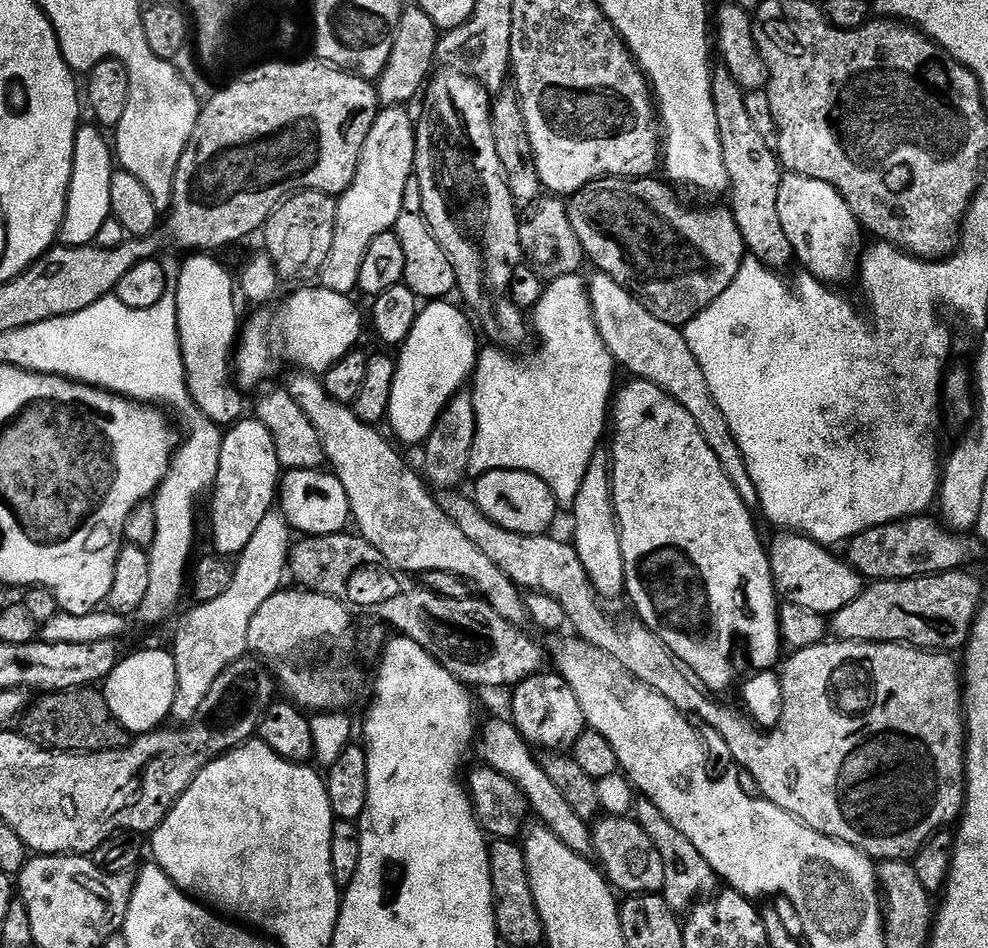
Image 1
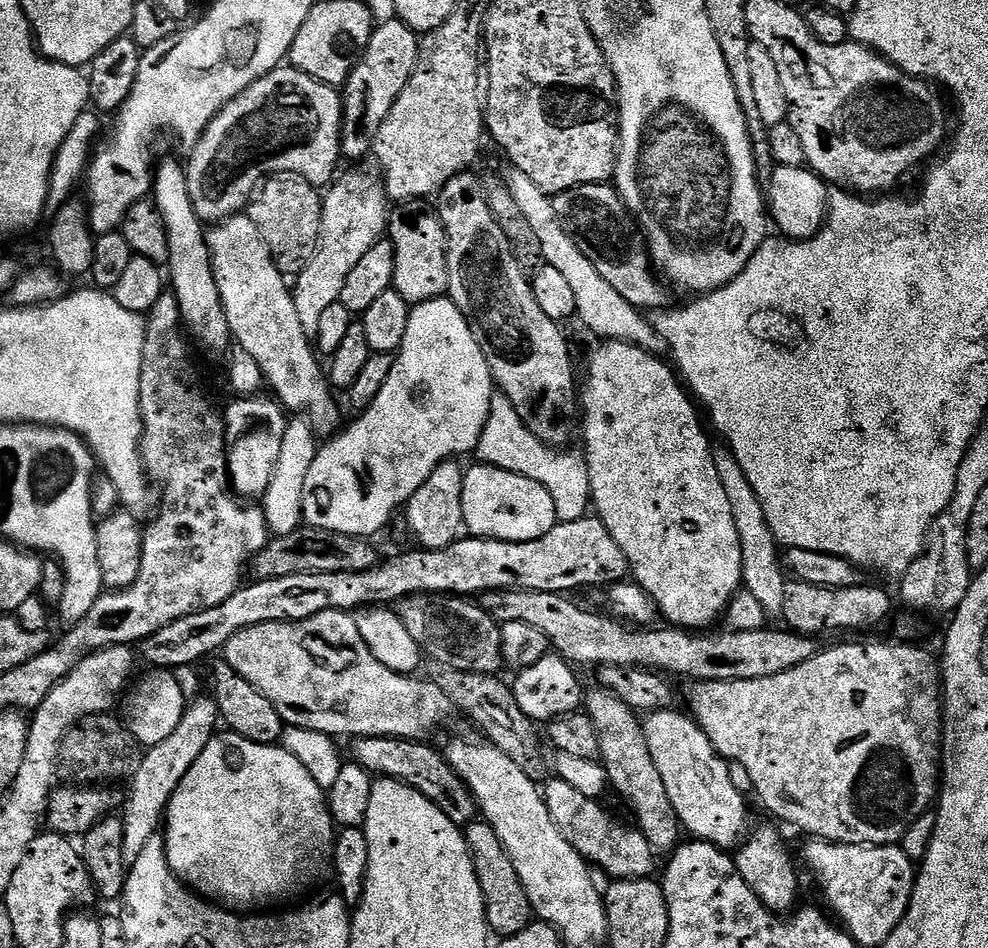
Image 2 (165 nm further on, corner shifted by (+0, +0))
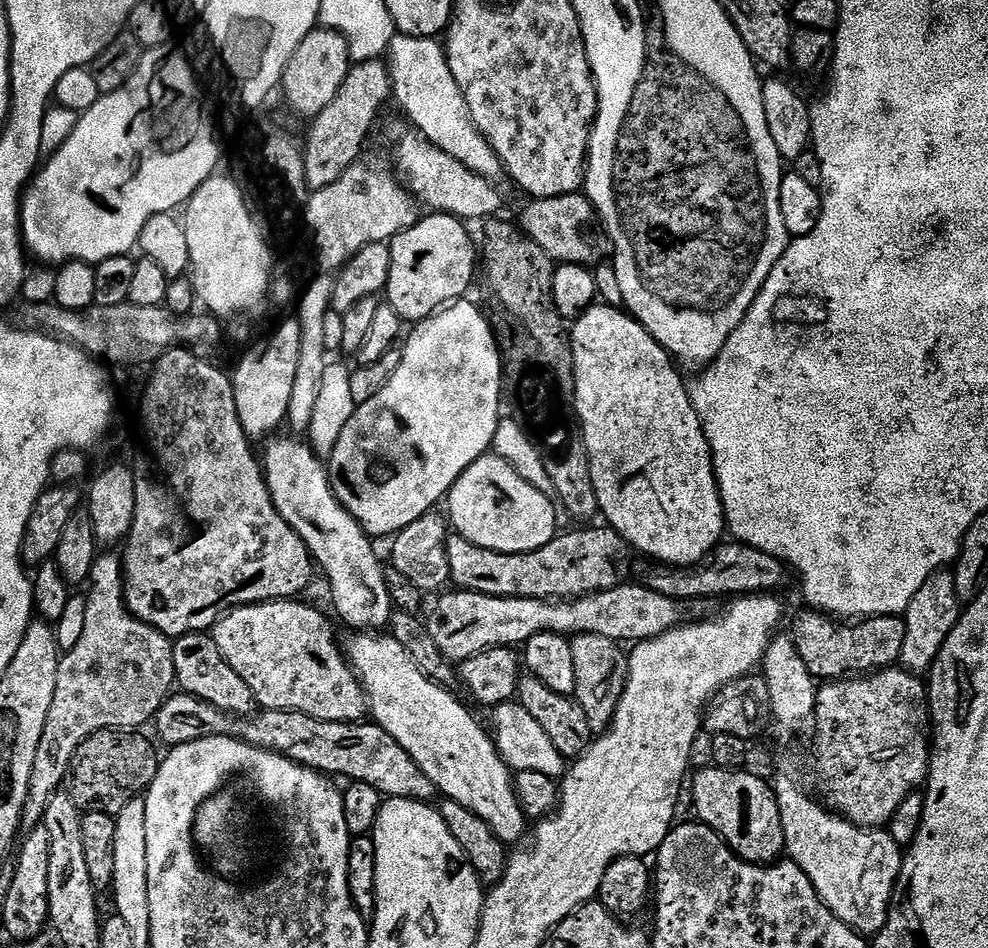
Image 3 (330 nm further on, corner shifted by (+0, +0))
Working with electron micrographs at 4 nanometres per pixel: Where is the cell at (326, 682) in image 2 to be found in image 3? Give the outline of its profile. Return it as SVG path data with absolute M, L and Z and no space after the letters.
M299 599L268 600L264 604L247 604L226 612L210 630L212 640L218 646L218 654L226 658L230 670L250 686L257 705L264 710L286 710L310 714L310 718L354 724L366 716L366 701L360 681L348 663L345 653L336 645L336 636L324 616Z

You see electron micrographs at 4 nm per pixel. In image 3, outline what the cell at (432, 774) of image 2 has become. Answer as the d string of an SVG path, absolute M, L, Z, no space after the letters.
M172 694L156 712L155 724L156 732L160 735L159 743L161 745L164 743L164 746L185 744L211 736L235 736L237 740L243 740L245 744L255 748L265 748L268 752L276 752L279 756L293 760L294 763L301 764L304 768L313 768L314 771L327 774L329 777L335 778L338 774L346 774L346 778L350 778L357 784L374 786L374 790L378 790L381 797L384 798L406 798L407 800L432 802L438 796L434 782L430 782L430 778L426 778L426 774L418 766L418 762L414 762L414 758L410 758L410 754L406 754L406 750L402 750L402 746L398 746L398 742L394 742L394 738L390 738L390 734L386 734L386 730L382 730L375 722L354 724L330 722L310 718L310 714L287 712L286 710L260 710L251 716L230 718L228 713L202 702L197 696Z

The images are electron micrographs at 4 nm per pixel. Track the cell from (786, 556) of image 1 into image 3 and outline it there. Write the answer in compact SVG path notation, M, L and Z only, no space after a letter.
M804 610L793 622L790 635L796 643L798 658L806 662L806 670L810 670L817 681L831 682L899 665L902 642L906 642L906 622L903 616L874 616L859 622L837 622L825 613Z

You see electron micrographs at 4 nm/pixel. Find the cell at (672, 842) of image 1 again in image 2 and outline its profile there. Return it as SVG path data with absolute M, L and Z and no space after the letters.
M602 687L593 688L585 693L584 710L600 735L598 759L608 771L611 791L616 791L622 799L628 800L633 814L636 815L635 827L639 828L646 842L650 842L650 846L655 848L657 853L671 854L681 843L682 825L670 802L670 794L666 794L662 774L658 774L658 766L654 766L654 758L650 758L643 725L637 713L624 700Z

